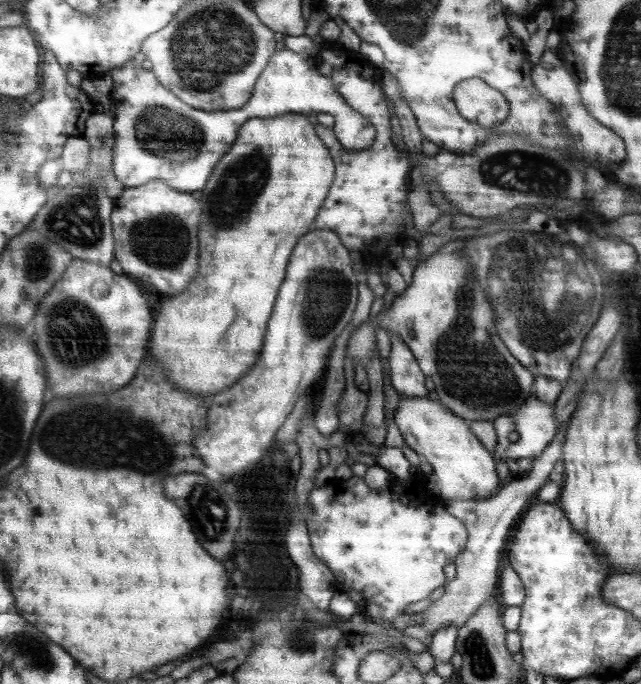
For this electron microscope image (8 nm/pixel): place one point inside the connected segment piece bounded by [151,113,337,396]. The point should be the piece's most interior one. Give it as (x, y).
(261, 200)

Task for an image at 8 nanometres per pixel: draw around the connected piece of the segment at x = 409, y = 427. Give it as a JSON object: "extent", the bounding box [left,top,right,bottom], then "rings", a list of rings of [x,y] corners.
{"extent":[394,398,500,501],"rings":[[[427,398],[404,399],[394,412],[394,421],[403,438],[414,452],[425,458],[434,469],[428,494],[443,501],[486,500],[500,489],[498,465],[494,454],[488,452],[470,430],[463,417],[456,416],[446,405]]]}

